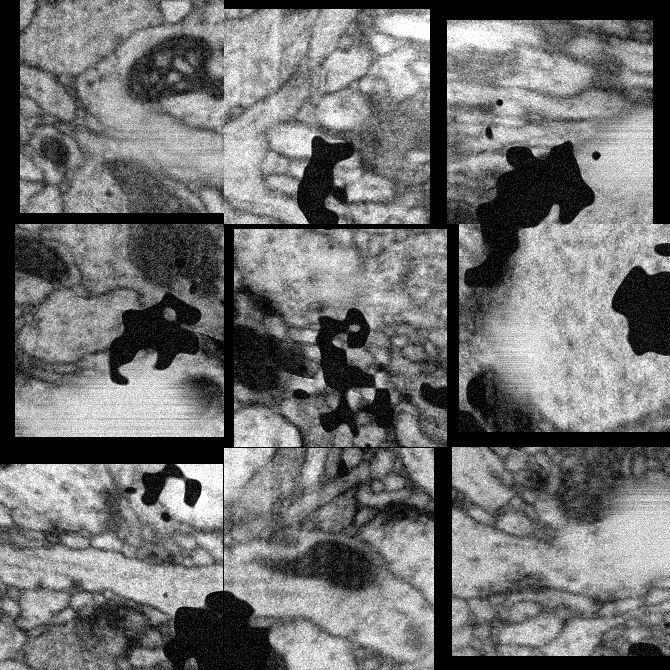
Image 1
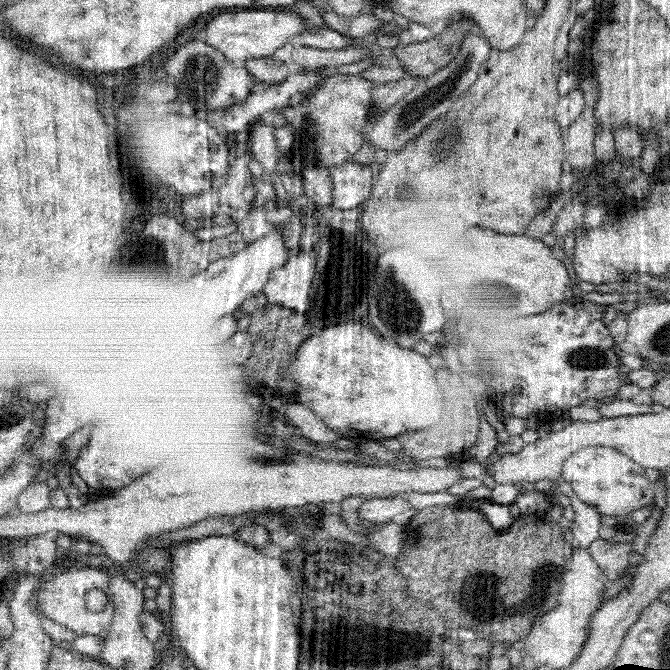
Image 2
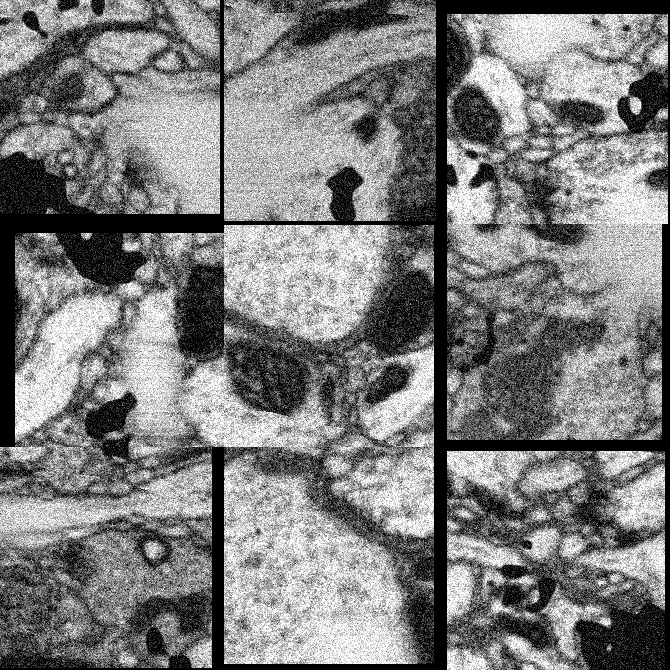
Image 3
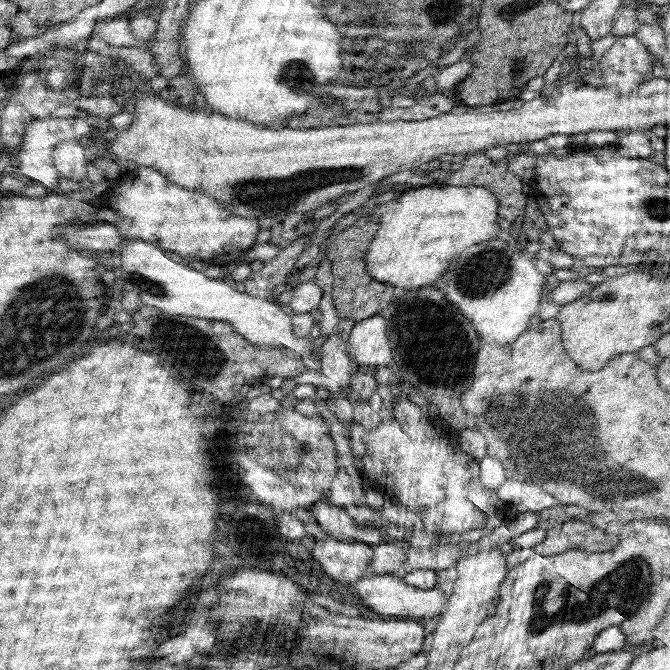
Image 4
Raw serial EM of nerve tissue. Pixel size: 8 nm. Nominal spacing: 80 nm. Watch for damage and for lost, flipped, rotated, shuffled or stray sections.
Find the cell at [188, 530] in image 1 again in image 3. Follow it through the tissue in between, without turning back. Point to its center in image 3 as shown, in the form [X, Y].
[66, 463]

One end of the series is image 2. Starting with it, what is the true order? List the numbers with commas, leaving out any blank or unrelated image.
2, 3, 4, 1

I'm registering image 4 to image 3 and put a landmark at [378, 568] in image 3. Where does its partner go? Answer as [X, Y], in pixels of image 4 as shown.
[189, 534]

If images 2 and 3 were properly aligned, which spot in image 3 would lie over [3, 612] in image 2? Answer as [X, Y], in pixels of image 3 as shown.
[547, 644]

